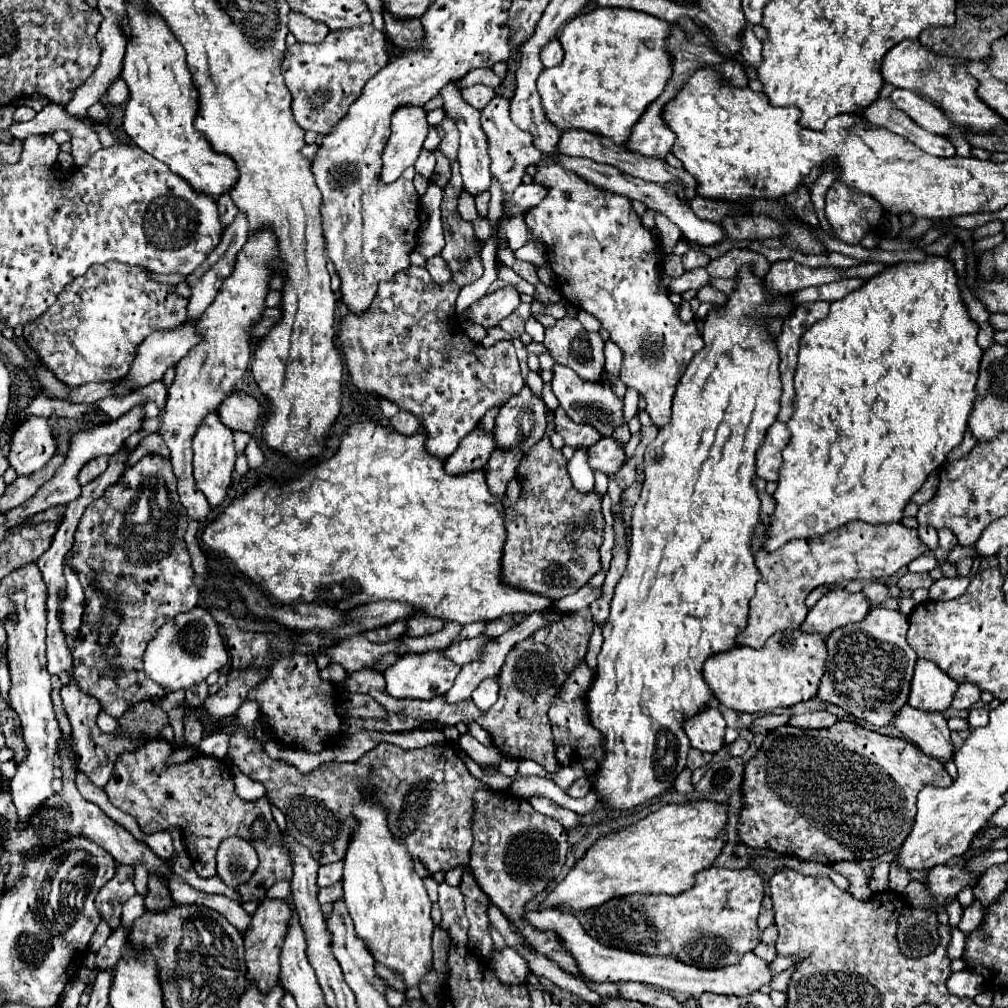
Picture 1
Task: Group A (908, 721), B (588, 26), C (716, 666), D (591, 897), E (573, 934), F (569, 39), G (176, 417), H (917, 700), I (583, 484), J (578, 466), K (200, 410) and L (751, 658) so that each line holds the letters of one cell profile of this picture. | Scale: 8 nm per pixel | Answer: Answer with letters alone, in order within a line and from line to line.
A
B F
C L
D
E
G K
H
I J

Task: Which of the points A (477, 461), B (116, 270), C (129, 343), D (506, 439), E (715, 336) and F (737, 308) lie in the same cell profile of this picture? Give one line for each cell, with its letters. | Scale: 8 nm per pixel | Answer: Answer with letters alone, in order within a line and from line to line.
A
B C
D
E F

